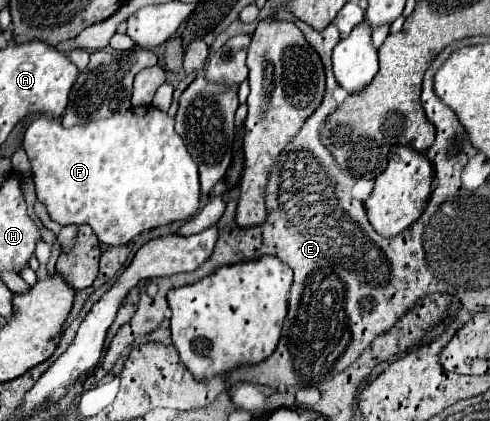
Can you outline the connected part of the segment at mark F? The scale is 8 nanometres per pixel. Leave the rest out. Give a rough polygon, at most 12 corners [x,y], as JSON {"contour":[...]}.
{"contour":[[155,106],[23,136],[37,200],[107,246],[191,218],[199,172]]}

